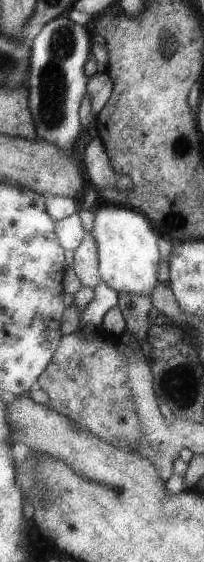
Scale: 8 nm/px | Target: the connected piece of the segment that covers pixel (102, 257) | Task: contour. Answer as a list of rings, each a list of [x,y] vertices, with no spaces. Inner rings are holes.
[[[102,203],[94,211],[91,233],[96,240],[101,280],[116,288],[119,295],[150,297],[159,284],[158,266],[162,266],[162,256],[158,250],[158,238],[146,220],[146,215],[128,206]]]

